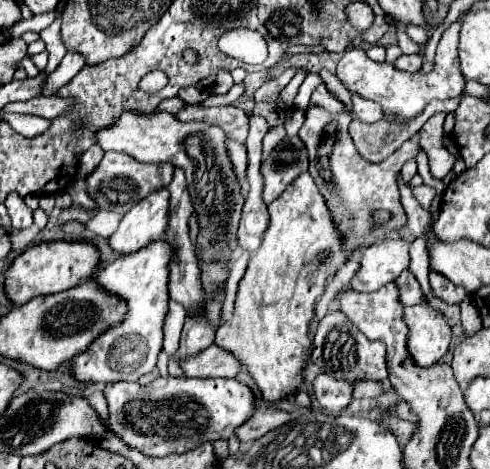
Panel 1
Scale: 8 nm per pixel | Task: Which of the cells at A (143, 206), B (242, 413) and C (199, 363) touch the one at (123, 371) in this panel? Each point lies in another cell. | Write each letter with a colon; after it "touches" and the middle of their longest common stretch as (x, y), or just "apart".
A: touches (141, 248)
B: touches (122, 380)
C: apart

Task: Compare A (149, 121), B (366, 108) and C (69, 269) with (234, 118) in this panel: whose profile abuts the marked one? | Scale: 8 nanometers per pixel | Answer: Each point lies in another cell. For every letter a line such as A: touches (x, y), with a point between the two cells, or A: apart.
A: touches (209, 123)
B: apart
C: apart

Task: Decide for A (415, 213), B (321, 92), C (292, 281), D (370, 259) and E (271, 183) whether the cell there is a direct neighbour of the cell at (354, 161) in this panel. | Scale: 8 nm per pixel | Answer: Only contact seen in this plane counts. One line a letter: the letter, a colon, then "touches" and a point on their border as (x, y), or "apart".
A: touches (400, 201)
B: touches (329, 110)
C: touches (330, 212)
D: touches (379, 242)
E: touches (306, 150)

